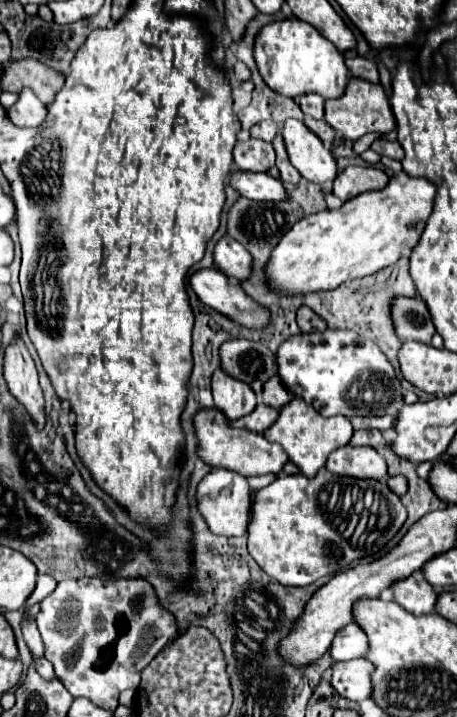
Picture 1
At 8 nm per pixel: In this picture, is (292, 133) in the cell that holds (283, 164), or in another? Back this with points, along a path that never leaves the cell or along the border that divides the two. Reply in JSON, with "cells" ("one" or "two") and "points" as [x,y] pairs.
{"cells":"two","points":[[279,133],[283,136],[285,147],[289,159],[293,164],[293,167],[295,167],[295,169],[299,171],[302,177]]}

